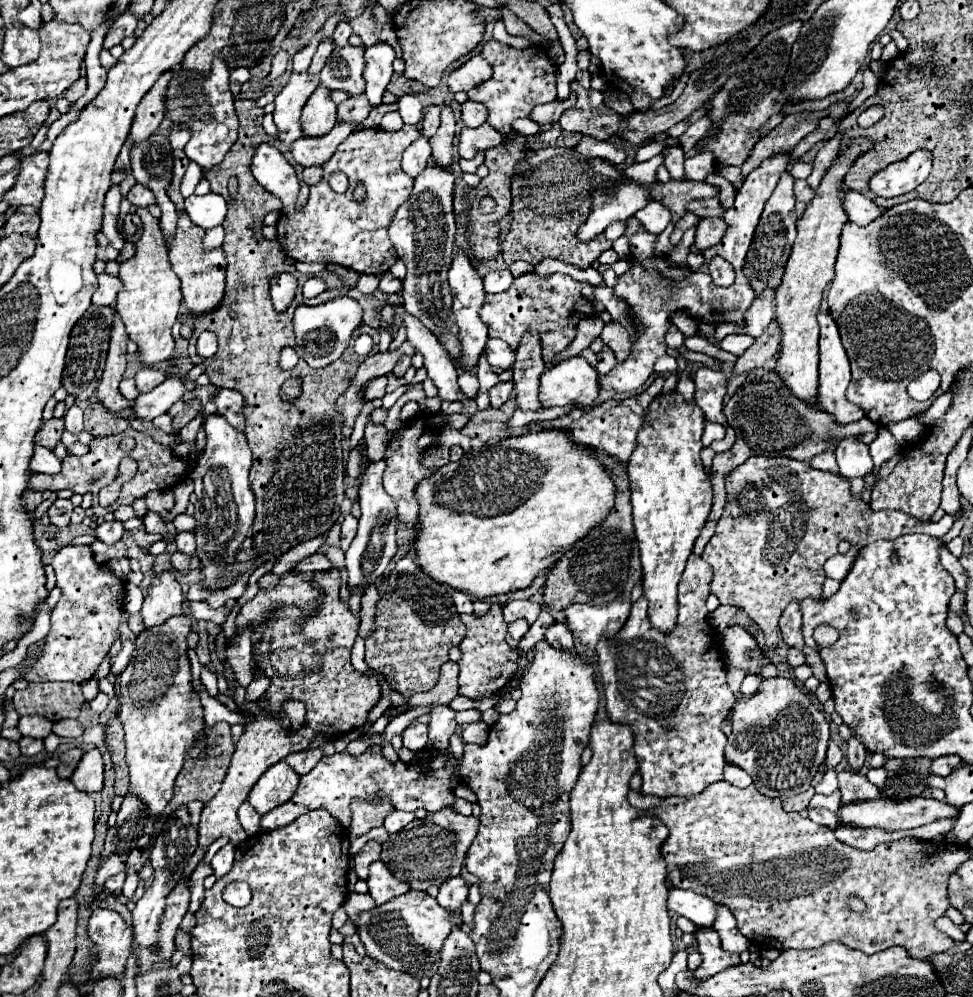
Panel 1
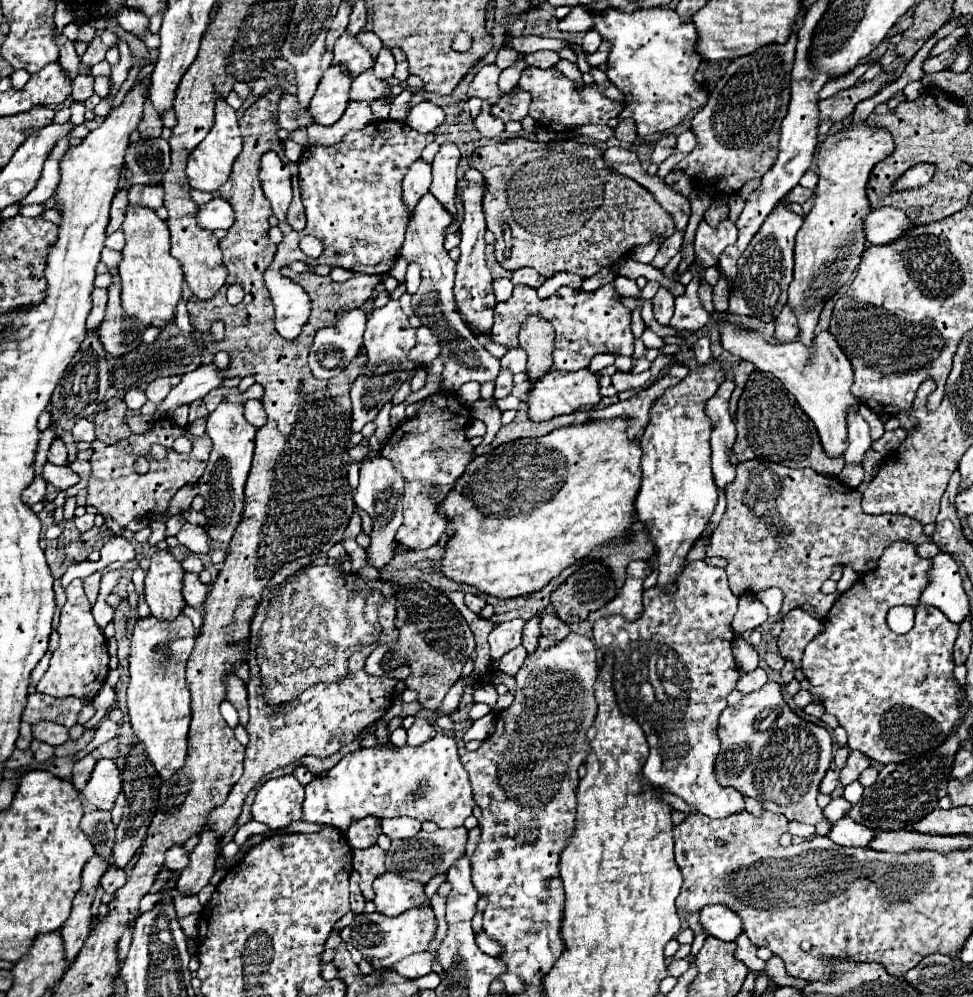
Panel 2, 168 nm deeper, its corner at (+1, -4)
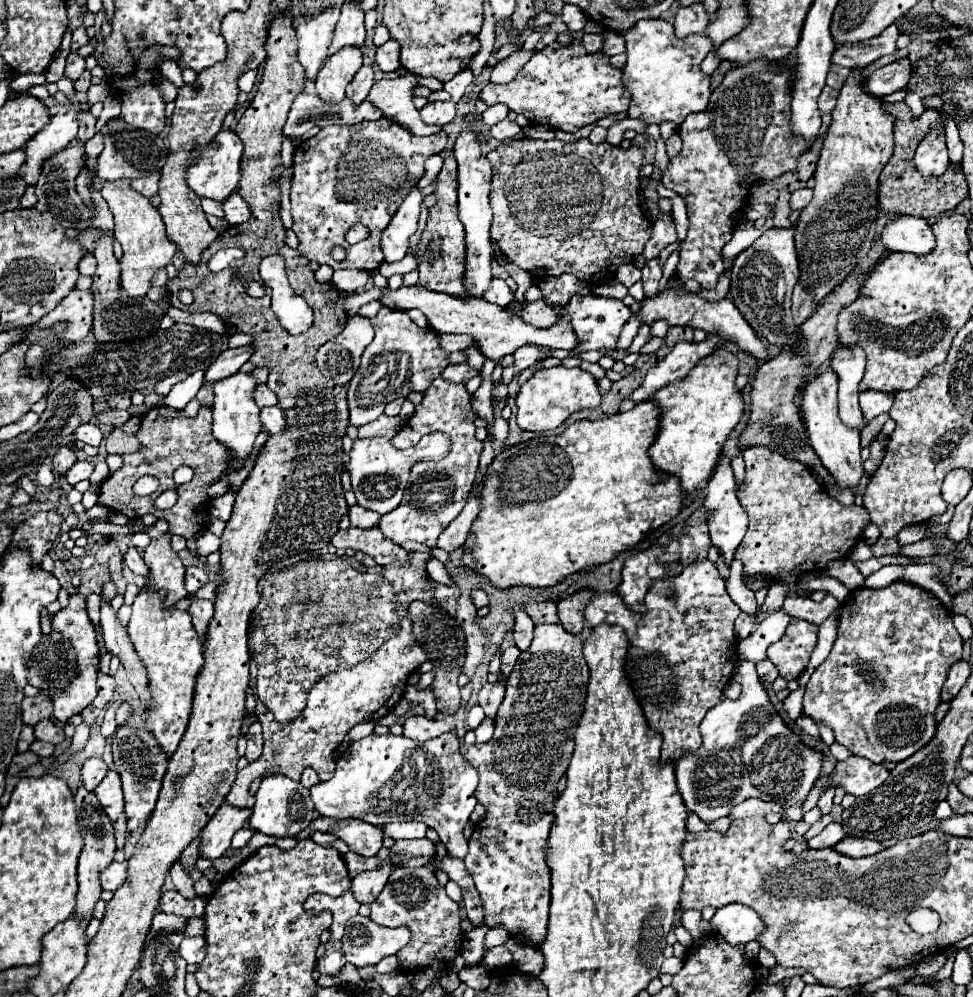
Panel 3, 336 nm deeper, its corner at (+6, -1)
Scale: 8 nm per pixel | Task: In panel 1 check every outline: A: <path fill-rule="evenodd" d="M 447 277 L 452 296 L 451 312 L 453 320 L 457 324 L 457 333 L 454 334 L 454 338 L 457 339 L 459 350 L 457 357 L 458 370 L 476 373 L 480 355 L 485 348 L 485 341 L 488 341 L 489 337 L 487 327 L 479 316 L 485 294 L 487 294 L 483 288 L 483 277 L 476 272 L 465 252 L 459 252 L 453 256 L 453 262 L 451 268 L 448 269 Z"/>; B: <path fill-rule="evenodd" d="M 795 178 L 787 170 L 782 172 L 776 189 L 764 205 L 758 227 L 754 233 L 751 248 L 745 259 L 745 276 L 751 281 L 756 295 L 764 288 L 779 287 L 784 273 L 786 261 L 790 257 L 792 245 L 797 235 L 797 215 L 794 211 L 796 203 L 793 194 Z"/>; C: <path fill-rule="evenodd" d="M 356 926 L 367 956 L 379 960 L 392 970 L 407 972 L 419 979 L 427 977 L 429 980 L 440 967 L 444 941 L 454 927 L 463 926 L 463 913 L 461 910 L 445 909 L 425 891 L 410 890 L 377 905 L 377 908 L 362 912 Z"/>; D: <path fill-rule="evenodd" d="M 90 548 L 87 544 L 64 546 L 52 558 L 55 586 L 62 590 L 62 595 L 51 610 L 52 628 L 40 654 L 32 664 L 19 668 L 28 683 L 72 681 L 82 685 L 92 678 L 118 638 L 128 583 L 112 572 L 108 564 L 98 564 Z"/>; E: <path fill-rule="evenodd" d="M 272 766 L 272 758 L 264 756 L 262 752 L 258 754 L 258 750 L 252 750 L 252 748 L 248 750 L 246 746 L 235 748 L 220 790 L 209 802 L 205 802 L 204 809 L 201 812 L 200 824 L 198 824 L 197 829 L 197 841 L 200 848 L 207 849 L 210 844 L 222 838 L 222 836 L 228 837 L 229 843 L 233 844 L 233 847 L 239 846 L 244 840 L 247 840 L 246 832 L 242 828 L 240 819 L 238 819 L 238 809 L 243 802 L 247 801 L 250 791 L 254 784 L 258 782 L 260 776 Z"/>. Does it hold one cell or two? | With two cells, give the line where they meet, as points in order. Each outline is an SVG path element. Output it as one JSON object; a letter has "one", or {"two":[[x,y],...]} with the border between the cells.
{"A":"one","B":"one","C":"one","D":"one","E":"one"}

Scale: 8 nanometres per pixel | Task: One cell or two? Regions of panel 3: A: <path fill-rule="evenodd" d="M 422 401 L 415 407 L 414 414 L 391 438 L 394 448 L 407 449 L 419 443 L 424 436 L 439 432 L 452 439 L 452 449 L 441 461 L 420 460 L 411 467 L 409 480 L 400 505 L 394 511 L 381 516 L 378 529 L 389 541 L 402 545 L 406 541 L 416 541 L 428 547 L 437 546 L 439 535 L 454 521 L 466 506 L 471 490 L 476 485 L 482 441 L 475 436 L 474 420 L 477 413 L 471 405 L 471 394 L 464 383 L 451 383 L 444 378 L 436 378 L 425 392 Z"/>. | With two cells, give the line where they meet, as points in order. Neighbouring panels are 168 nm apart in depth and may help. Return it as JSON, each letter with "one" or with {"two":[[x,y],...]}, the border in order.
{"A":"one"}

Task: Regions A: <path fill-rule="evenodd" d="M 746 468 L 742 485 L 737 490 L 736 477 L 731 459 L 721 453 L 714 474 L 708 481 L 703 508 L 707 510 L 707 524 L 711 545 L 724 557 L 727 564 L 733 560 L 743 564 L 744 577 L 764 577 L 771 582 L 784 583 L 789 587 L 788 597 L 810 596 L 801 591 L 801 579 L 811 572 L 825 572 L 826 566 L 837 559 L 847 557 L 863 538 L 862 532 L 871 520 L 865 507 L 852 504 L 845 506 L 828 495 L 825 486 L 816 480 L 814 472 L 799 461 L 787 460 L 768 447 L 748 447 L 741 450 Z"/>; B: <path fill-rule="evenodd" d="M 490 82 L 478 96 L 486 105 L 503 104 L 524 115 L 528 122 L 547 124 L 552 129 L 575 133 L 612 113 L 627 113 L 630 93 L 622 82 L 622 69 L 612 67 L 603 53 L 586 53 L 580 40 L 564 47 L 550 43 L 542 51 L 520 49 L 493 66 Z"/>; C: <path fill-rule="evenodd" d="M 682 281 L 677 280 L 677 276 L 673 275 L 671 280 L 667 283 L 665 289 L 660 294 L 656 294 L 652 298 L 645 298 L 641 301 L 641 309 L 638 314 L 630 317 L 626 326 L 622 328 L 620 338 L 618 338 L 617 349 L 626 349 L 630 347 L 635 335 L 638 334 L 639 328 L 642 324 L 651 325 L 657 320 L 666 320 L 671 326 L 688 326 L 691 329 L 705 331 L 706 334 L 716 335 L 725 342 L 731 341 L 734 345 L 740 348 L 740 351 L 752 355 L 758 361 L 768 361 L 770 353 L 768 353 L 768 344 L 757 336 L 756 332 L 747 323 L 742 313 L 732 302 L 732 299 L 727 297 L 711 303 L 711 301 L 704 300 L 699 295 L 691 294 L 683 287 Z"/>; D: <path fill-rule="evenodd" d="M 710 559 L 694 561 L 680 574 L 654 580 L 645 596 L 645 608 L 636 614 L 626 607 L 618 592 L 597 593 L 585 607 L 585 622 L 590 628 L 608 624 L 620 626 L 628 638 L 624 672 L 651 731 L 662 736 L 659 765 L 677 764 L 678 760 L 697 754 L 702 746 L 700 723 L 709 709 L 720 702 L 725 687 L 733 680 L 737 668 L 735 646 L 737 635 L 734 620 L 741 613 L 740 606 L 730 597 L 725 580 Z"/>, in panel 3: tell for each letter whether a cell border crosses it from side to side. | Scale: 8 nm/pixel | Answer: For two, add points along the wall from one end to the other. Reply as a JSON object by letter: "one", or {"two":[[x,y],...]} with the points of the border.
{"A":{"two":[[737,490],[736,497],[747,516],[748,522],[745,533],[735,549],[733,559]]},"B":{"two":[[536,52],[509,81],[502,83],[490,82]]},"C":"one","D":"one"}

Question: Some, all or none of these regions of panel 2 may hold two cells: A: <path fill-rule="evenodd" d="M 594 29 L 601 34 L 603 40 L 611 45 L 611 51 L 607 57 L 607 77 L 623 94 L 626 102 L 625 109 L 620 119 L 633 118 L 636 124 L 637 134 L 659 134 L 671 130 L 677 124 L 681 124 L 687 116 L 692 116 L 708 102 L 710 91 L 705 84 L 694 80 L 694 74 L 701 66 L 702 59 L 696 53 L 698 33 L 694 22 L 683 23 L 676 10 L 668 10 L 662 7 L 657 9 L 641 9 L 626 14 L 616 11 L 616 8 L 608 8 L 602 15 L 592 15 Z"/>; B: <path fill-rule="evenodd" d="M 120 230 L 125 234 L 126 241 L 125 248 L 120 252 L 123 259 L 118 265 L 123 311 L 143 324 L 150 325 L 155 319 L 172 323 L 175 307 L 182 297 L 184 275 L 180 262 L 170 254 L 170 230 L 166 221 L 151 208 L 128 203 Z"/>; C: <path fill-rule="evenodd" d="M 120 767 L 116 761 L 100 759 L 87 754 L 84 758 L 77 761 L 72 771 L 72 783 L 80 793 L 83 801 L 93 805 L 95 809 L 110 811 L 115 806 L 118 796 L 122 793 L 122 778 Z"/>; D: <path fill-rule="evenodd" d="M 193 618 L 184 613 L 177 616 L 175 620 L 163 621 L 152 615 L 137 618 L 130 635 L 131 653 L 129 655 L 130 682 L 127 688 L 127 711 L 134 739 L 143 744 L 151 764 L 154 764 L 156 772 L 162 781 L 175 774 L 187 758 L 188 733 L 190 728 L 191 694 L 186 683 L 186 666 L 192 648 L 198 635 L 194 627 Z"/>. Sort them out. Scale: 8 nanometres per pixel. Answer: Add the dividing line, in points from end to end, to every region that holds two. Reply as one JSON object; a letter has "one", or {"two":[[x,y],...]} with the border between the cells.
{"A":"one","B":"one","C":{"two":[[98,761],[90,773],[90,778],[79,792]]},"D":"one"}

